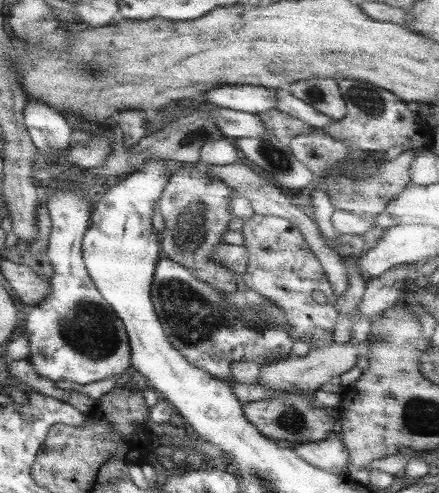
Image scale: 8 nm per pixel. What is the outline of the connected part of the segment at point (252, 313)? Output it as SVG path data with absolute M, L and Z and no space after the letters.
M164 256L157 265L152 285L152 298L159 318L162 319L166 333L174 346L195 366L202 367L207 373L225 383L233 384L231 368L243 359L247 362L256 362L261 368L274 360L292 356L295 338L290 331L292 326L288 316L273 301L263 296L259 298L258 292L253 289L241 287L234 293L219 292L202 281L190 268Z

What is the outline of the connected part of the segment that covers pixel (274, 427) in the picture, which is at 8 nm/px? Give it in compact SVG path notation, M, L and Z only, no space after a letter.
M281 394L275 399L261 400L250 402L243 405L247 419L259 428L267 439L284 440L291 442L296 447L304 443L317 443L327 440L333 434L333 430L338 429L339 421L329 416L329 414L321 409L315 408L311 404L311 395L297 394Z

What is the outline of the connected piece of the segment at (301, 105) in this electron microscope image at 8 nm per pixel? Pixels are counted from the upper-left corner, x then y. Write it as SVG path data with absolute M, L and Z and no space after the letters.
M287 88L273 89L273 92L278 96L277 109L285 114L290 114L299 120L307 122L307 124L310 124L312 127L322 129L336 122L335 119L319 112L304 100L293 96Z

